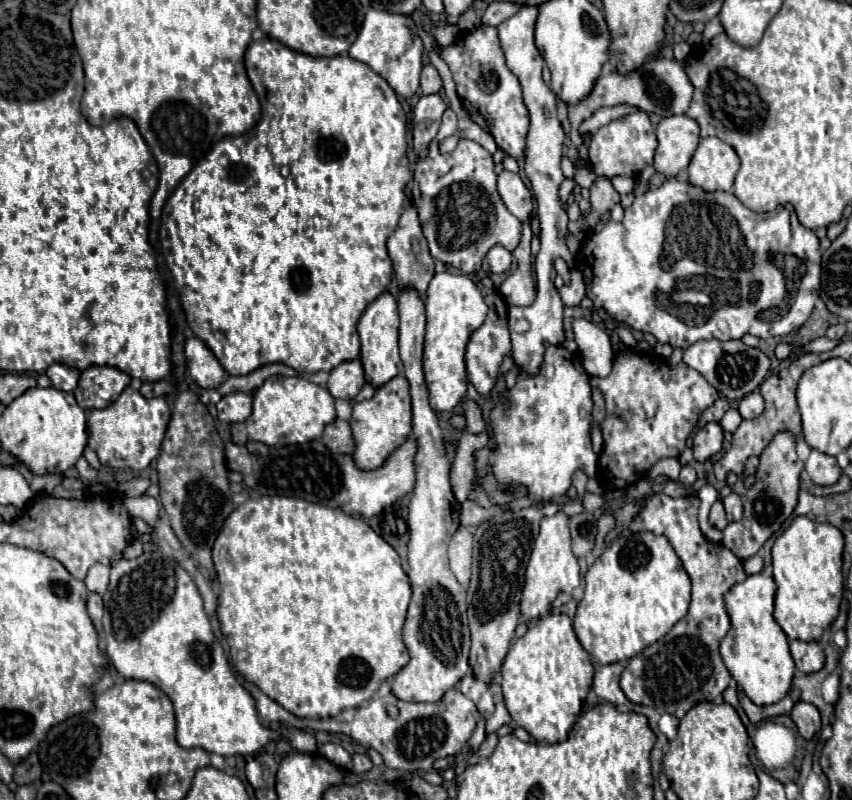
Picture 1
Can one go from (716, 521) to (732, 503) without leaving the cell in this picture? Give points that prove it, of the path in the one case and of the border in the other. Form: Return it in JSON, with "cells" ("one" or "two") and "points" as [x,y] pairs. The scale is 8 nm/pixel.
{"cells":"two","points":[[720,499],[723,502],[729,522]]}

